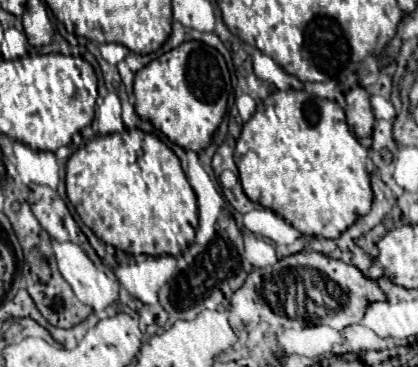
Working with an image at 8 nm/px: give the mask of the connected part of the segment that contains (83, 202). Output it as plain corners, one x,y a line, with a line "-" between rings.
140,128
96,136
78,148
66,162
66,193
82,222
92,228
102,242
112,244
126,254
178,256
195,238
194,228
198,226
196,196
180,166
180,160
158,136

